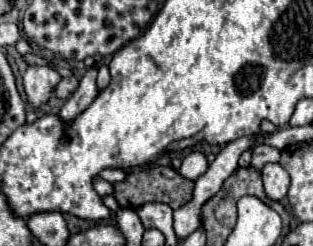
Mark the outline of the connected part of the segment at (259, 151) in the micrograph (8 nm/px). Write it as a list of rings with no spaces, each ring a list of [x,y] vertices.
[[[259,144],[253,148],[253,160],[251,160],[251,166],[261,170],[267,162],[279,162],[279,150],[273,148],[273,146],[265,146],[265,144]]]

